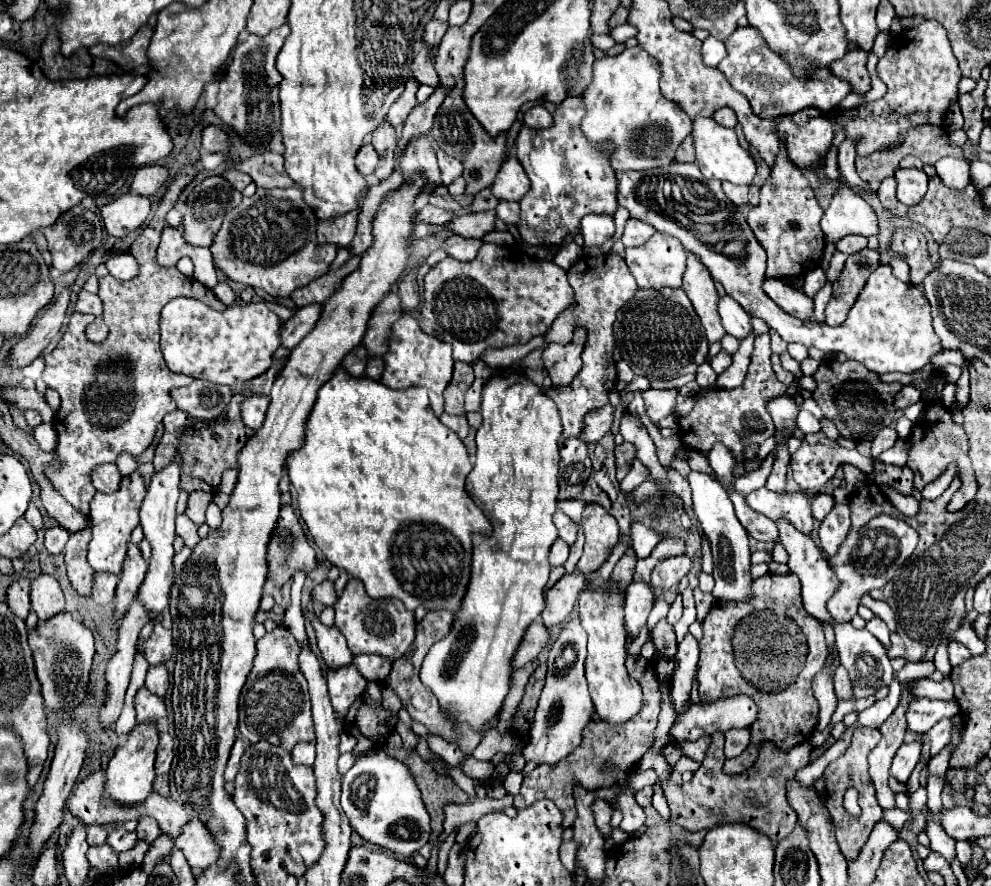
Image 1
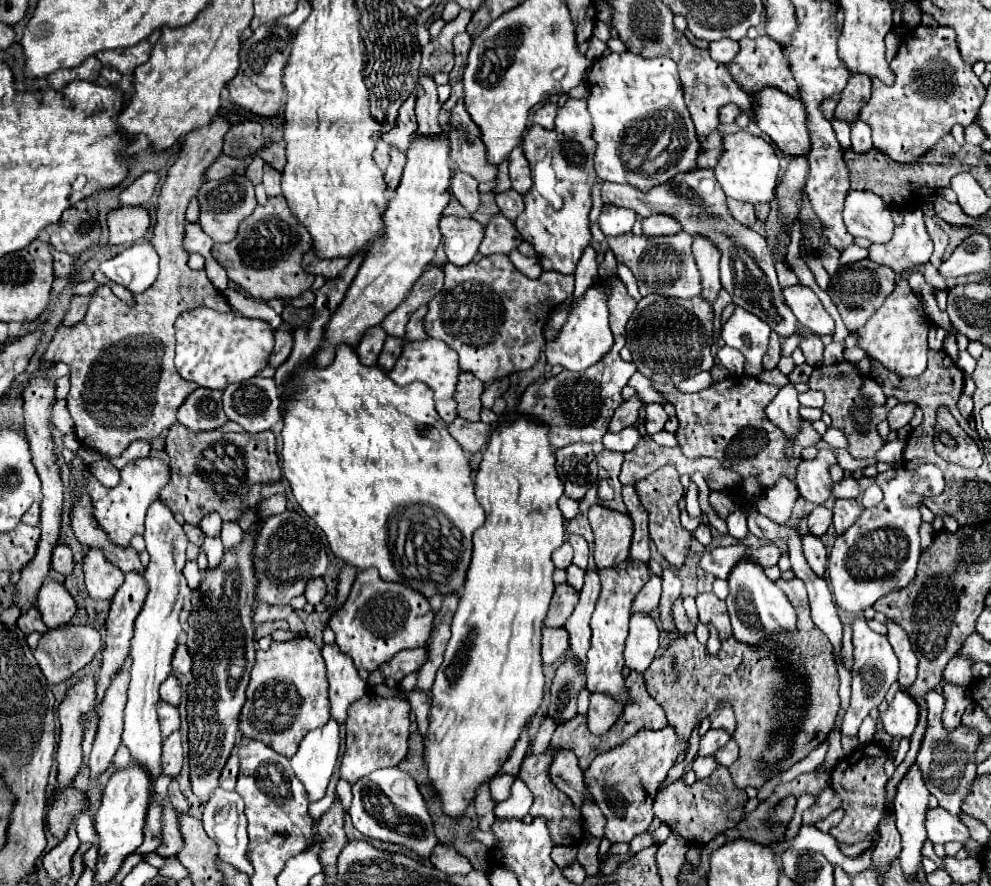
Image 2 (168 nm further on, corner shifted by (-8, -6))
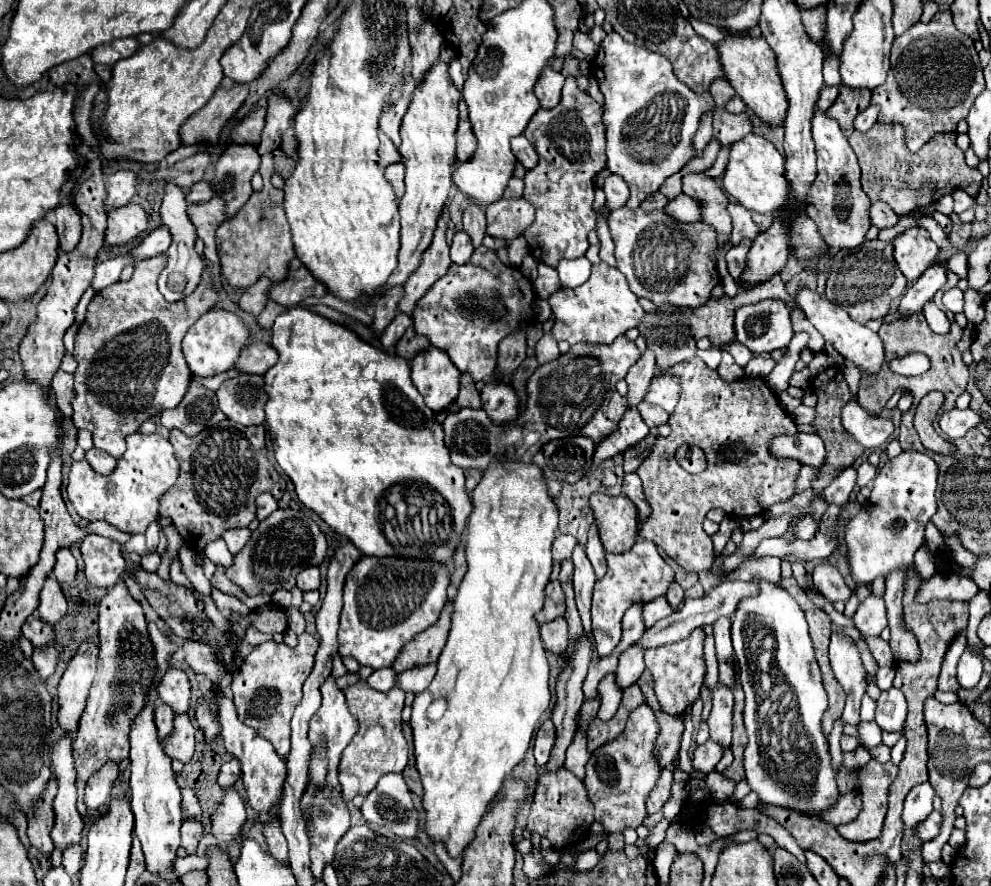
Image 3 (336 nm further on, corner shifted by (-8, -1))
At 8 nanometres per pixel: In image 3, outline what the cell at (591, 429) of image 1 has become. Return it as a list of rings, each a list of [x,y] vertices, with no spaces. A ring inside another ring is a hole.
[[[646,349],[626,375],[626,381],[628,381],[628,397],[626,399],[628,399],[630,407],[638,405],[640,399],[646,395],[650,379],[654,377],[654,371],[656,371],[656,357],[650,349]]]

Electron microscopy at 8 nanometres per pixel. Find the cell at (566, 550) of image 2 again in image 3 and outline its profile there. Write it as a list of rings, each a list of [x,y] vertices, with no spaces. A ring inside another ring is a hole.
[[[558,535],[554,539],[554,545],[552,545],[554,561],[560,561],[562,563],[564,559],[570,559],[574,547],[576,547],[576,539],[572,535]]]

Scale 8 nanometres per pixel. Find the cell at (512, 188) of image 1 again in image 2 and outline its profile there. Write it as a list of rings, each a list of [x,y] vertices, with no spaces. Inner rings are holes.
[[[522,148],[510,152],[510,180],[512,180],[512,188],[518,194],[526,194],[532,188],[532,174]]]

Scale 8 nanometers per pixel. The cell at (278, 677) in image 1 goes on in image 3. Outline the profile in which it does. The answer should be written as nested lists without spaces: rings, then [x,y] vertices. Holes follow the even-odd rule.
[[[302,633],[294,649],[274,641],[256,645],[246,655],[242,665],[238,667],[238,673],[232,679],[234,705],[238,709],[240,721],[256,729],[260,737],[268,739],[274,745],[276,753],[280,753],[280,757],[284,759],[290,753],[290,719],[296,705],[300,703],[302,685],[312,671],[312,661],[318,645],[318,639],[310,633]]]

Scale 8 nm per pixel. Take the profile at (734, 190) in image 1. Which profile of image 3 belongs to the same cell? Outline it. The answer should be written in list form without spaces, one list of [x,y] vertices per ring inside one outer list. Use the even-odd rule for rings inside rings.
[[[730,203],[728,213],[732,217],[732,237],[730,237],[732,245],[740,245],[744,239],[750,239],[750,241],[756,239],[758,227],[752,221],[752,215],[748,209],[744,209],[738,203]]]

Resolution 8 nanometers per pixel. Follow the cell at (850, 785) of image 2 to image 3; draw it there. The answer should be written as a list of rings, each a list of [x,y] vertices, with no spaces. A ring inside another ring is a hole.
[[[872,759],[866,767],[860,769],[860,793],[864,807],[860,815],[846,823],[838,825],[838,833],[848,841],[872,841],[882,833],[882,823],[888,811],[888,785],[896,779],[898,767],[894,763],[878,763]]]

